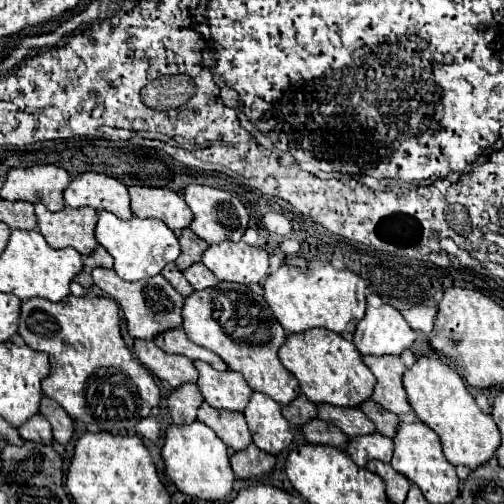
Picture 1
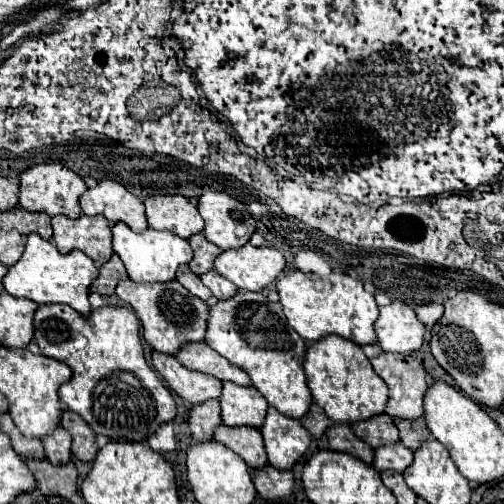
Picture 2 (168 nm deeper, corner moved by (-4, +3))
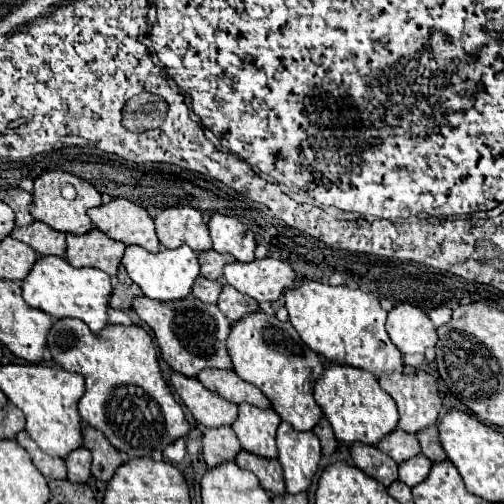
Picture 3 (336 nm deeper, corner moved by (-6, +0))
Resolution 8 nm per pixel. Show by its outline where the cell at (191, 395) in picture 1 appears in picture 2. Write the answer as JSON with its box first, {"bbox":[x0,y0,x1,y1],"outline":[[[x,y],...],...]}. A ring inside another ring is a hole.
{"bbox":[188,399,220,441],"outline":[[[208,399],[208,403],[198,403],[190,409],[188,415],[188,427],[192,431],[192,437],[196,441],[208,441],[212,439],[212,431],[216,425],[220,425],[220,405],[218,401]]]}

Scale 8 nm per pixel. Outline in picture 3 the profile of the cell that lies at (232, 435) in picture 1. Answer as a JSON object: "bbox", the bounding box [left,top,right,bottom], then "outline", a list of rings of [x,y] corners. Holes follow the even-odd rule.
{"bbox":[236,450,286,496],"outline":[[[242,450],[236,458],[236,464],[242,468],[242,470],[250,470],[258,476],[260,484],[274,496],[286,492],[286,486],[284,486],[284,478],[282,478],[282,468],[278,466],[278,462],[272,462],[272,460],[264,460],[260,456],[254,456],[246,450]]]}

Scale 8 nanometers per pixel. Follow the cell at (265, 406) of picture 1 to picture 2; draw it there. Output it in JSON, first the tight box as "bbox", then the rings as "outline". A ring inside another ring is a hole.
{"bbox":[260,407,310,469],"outline":[[[268,407],[260,433],[264,437],[268,461],[278,469],[290,469],[310,445],[310,435],[300,421],[282,415],[274,407]]]}

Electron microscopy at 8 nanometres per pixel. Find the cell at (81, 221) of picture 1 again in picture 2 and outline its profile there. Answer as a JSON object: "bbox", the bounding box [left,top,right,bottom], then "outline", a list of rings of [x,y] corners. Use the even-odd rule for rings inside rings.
{"bbox":[52,215,112,267],"outline":[[[56,215],[52,217],[52,229],[54,229],[52,243],[62,253],[80,249],[98,267],[104,265],[112,255],[112,233],[108,221],[102,215],[100,217],[80,215],[78,219]]]}

